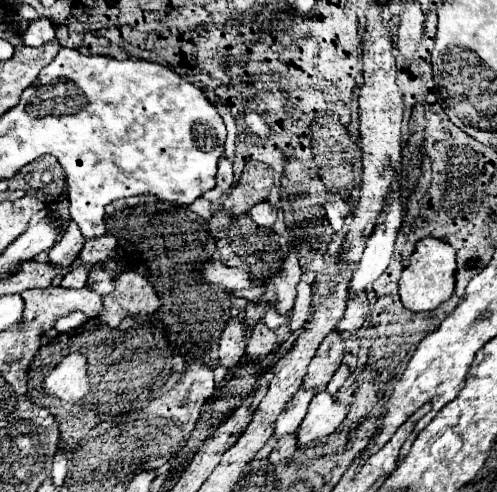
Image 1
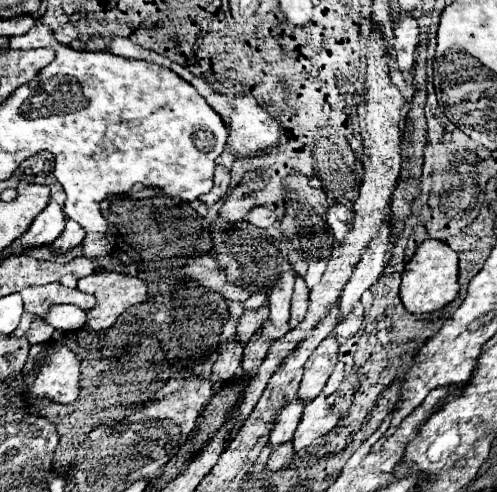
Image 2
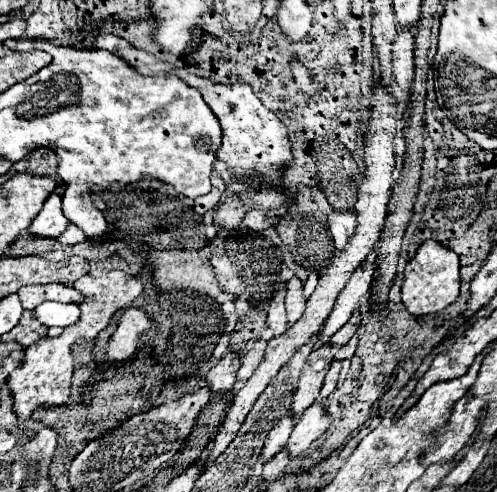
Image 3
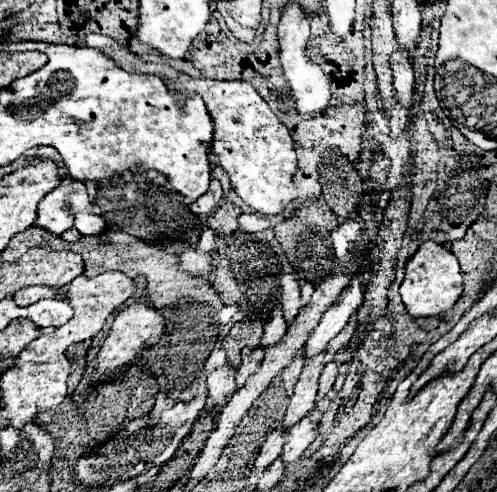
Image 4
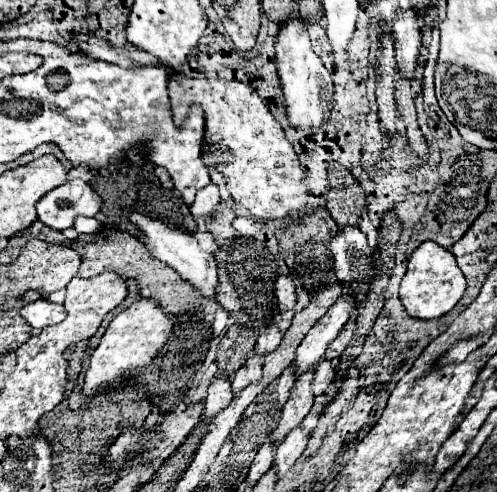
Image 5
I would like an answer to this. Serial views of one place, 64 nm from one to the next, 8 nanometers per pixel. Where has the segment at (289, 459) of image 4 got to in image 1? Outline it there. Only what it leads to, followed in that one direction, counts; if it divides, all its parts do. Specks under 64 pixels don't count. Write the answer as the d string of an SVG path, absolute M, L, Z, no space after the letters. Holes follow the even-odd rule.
M318 392L312 398L312 404L308 406L308 414L298 426L298 432L296 432L298 446L306 446L312 440L332 434L346 418L346 414L348 414L348 408L344 404L334 402L328 392Z

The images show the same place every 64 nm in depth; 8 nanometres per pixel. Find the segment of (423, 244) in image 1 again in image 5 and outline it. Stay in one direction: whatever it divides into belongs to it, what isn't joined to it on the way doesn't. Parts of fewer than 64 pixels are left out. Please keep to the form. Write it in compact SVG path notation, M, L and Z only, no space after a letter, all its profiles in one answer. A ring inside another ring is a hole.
M422 242L408 260L408 272L400 282L400 300L412 318L440 318L450 312L466 290L466 278L452 252L436 242Z

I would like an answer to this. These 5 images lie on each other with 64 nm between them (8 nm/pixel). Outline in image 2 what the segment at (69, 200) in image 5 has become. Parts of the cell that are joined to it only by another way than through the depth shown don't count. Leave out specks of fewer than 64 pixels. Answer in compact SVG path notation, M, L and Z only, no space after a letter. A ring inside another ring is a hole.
M50 200L48 206L34 218L28 232L12 242L10 254L22 254L24 248L52 244L62 234L64 224L66 224L66 218L64 218L62 206L54 200Z

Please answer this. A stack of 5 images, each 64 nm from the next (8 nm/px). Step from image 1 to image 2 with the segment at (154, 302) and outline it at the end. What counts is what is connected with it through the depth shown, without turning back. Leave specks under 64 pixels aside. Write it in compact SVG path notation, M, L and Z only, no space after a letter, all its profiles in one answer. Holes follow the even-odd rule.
M96 272L96 274L84 276L84 278L78 280L78 290L92 294L96 298L96 306L86 312L88 320L86 320L84 330L88 330L90 334L96 334L96 332L110 328L116 322L116 318L122 312L126 312L132 304L140 304L140 302L148 300L146 284L138 276L128 276L128 274L122 274L122 272Z

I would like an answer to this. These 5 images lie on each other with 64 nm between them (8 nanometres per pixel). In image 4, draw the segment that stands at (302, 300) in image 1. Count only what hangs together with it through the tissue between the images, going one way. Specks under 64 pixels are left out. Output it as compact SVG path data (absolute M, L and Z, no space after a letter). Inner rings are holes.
M286 274L280 280L280 304L284 312L284 320L290 324L294 316L300 310L300 290L298 290L298 280L294 274Z

